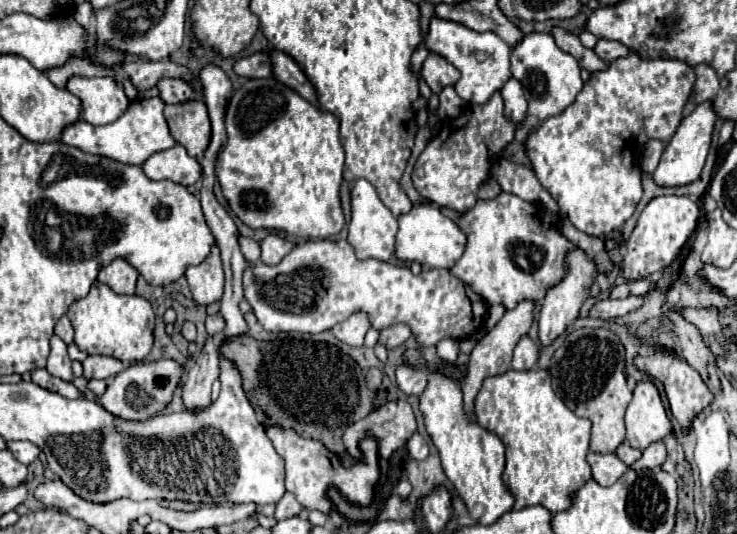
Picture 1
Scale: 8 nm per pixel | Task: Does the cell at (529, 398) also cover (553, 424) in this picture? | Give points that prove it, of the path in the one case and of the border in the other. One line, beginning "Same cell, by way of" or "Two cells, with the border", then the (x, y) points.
Same cell, by way of (537, 398)

